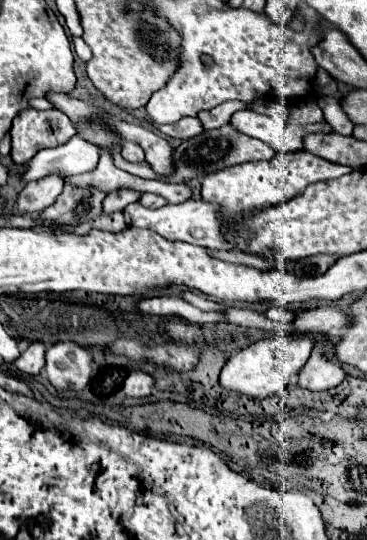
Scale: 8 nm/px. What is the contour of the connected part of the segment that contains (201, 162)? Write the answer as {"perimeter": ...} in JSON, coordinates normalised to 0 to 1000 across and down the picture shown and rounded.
{"perimeter":[[[613,230],[591,241],[564,241],[520,259],[493,263],[493,270],[477,278],[477,322],[455,337],[515,337],[520,330],[553,330],[569,319],[591,319],[640,304],[684,300],[684,296],[733,296],[749,289],[744,274],[711,259],[678,256],[673,248],[640,241],[629,230]]]}

